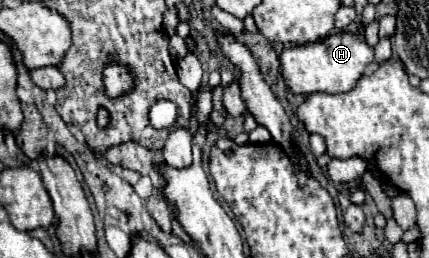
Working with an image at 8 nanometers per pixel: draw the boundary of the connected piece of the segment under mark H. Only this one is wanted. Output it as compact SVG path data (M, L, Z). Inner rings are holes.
M338 32L314 44L288 46L282 50L278 60L280 60L282 78L292 94L304 94L304 96L314 92L336 94L336 92L348 92L354 88L358 78L364 74L366 66L374 60L374 52L356 34Z

